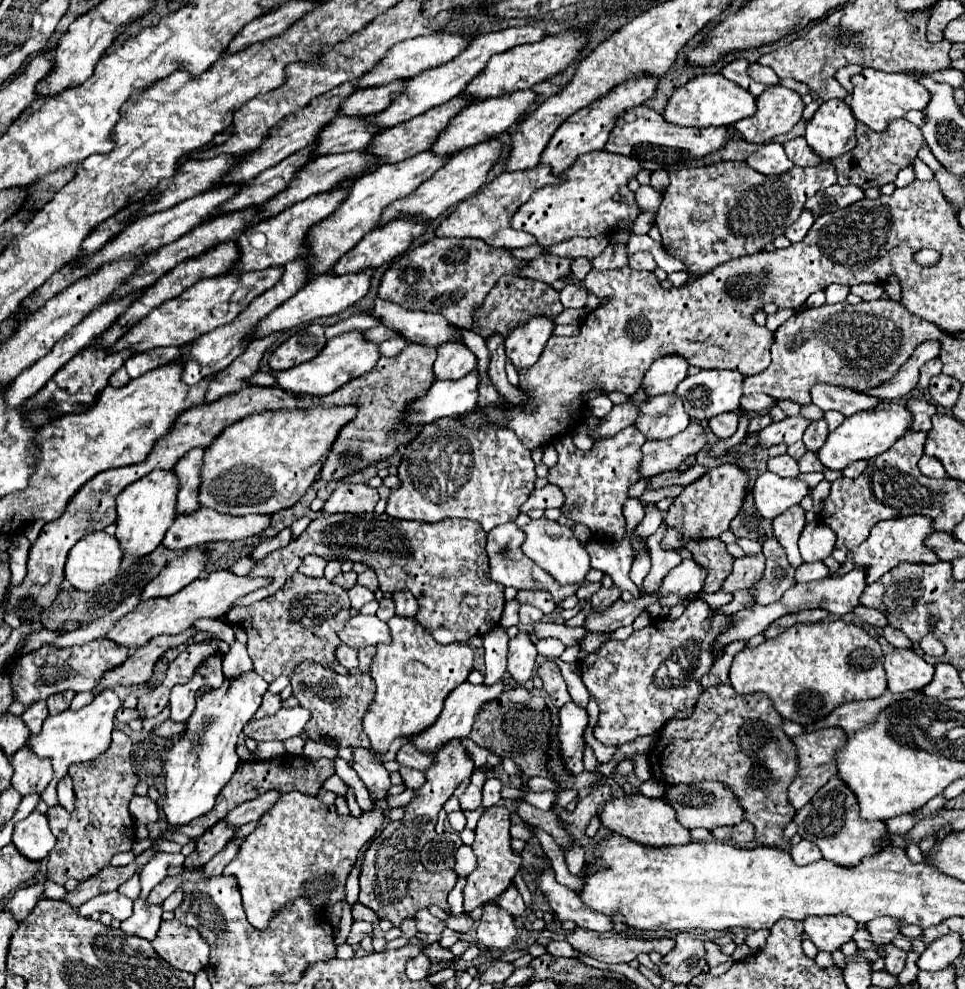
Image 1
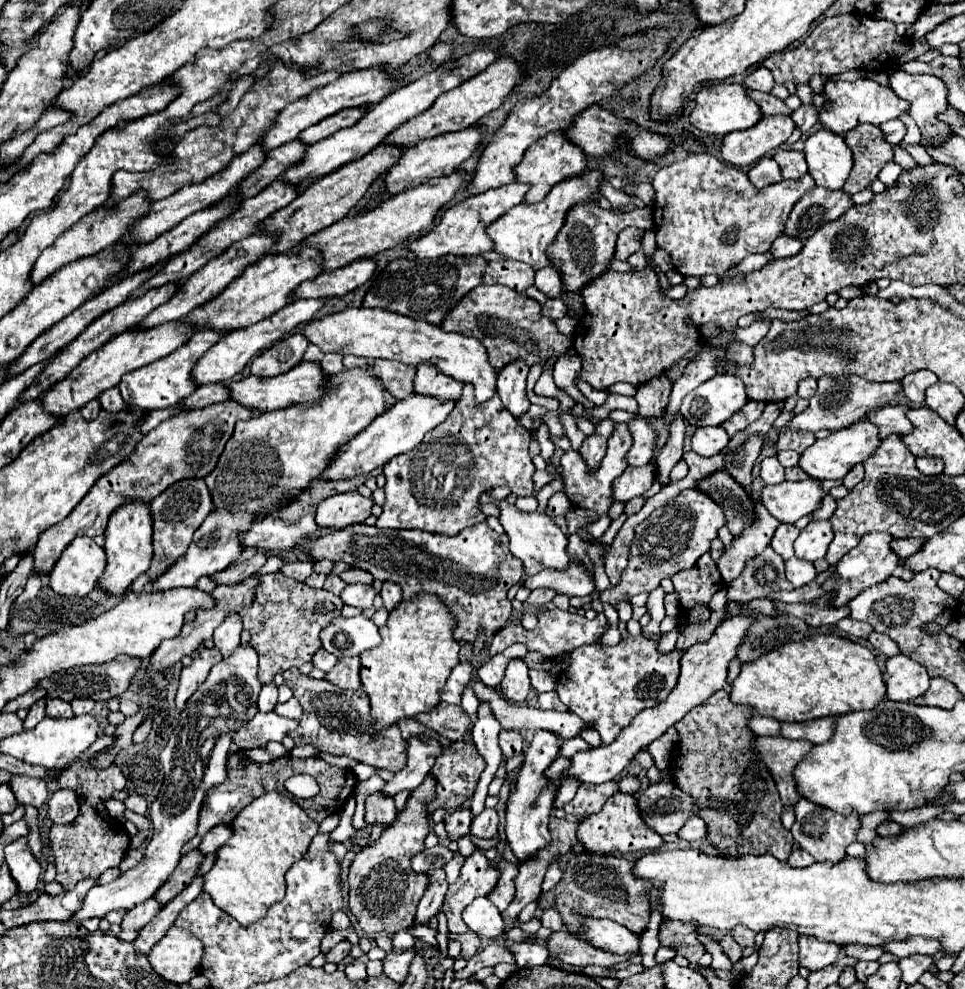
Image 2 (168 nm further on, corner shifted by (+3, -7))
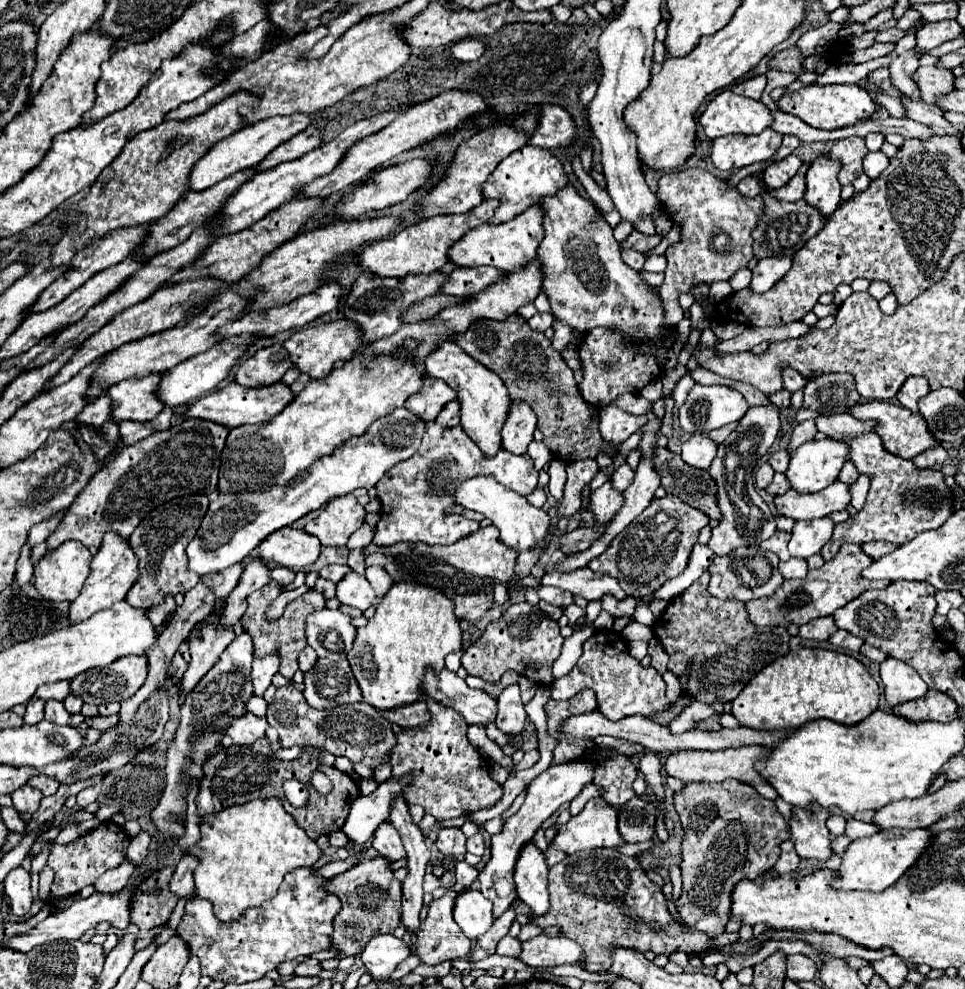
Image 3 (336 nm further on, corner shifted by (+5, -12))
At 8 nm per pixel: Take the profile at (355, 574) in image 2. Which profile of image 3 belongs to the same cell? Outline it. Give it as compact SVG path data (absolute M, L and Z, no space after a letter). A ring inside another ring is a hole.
M327 565L327 567L323 567L323 569L319 571L319 577L337 583L337 581L341 581L341 579L345 577L345 573L349 573L349 571L351 571L349 565Z

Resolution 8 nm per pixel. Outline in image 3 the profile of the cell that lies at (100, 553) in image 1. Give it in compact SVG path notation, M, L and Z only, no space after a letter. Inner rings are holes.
M65 541L57 549L47 551L35 565L35 589L49 601L73 601L83 589L85 579L89 577L89 565L91 565L91 553L89 549L79 541Z

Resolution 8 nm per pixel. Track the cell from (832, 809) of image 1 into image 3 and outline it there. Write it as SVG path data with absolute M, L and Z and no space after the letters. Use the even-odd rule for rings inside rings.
M793 807L789 819L789 839L795 845L795 851L801 859L819 859L827 861L831 857L831 841L829 831L825 827L825 819L829 811L821 807L801 809Z

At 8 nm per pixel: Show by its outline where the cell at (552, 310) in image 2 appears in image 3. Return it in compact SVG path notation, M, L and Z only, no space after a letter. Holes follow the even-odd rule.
M535 313L527 323L529 323L529 327L531 329L535 329L535 331L547 331L549 327L551 327L551 321L553 321L553 317L551 317L551 313Z

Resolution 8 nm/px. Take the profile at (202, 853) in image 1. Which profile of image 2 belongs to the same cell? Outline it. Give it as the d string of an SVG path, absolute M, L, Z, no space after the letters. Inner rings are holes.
M191 850L189 854L185 854L181 858L179 866L175 868L175 872L169 876L169 880L157 890L155 898L159 898L161 904L167 904L169 900L173 900L183 888L187 888L191 884L191 880L197 874L203 858L205 858L205 854L199 850Z

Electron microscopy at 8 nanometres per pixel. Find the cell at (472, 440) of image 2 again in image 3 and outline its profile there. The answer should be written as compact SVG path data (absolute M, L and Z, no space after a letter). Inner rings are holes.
M449 401L437 419L425 425L425 435L417 455L405 463L391 467L381 483L377 483L377 497L381 501L381 519L375 527L375 545L395 545L395 543L427 543L427 545L451 545L475 531L479 531L477 521L469 521L463 515L447 515L445 509L455 505L453 491L465 479L475 475L493 475L501 485L513 489L521 495L529 495L537 485L537 471L529 455L513 455L501 449L493 459L487 459L479 447L463 433L459 423L459 403Z

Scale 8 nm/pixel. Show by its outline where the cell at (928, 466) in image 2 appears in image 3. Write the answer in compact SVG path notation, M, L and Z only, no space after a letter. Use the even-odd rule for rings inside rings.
M939 445L939 447L933 447L921 455L915 455L911 459L919 469L931 469L931 467L939 467L947 461L947 451Z

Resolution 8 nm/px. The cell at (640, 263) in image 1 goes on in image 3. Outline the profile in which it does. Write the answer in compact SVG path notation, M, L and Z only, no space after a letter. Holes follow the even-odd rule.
M621 249L621 257L623 257L625 263L627 263L631 269L635 269L635 271L641 271L641 267L643 267L643 263L645 263L645 255L639 253L639 251L635 251L635 249Z

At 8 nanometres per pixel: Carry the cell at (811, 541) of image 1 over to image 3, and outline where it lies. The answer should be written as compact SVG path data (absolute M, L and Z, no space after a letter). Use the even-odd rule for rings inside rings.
M811 519L811 521L795 521L789 541L789 553L793 557L807 559L821 551L821 547L831 539L835 523L825 519Z

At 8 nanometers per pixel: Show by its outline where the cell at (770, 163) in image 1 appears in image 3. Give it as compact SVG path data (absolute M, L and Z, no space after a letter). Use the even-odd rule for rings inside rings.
M753 175L741 179L739 185L737 185L737 191L739 191L743 197L757 197L757 195L761 193L761 189L763 189L763 181L759 181L759 179L753 177Z

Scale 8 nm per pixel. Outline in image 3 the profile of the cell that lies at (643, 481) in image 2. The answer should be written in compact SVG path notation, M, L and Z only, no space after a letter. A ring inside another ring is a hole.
M607 481L599 489L591 491L589 499L591 499L589 511L595 515L595 525L605 525L605 523L609 523L613 519L617 509L621 509L623 493L615 491L611 487L611 481Z

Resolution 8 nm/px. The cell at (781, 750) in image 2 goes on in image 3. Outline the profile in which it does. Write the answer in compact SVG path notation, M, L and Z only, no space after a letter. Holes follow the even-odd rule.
M741 747L741 749L723 749L723 751L677 751L673 755L669 755L667 763L665 763L665 771L669 777L677 777L685 783L689 781L709 781L709 783L721 783L725 779L737 779L743 783L749 783L751 787L757 789L757 793L765 799L777 799L777 791L753 769L753 763L765 755L765 747Z

